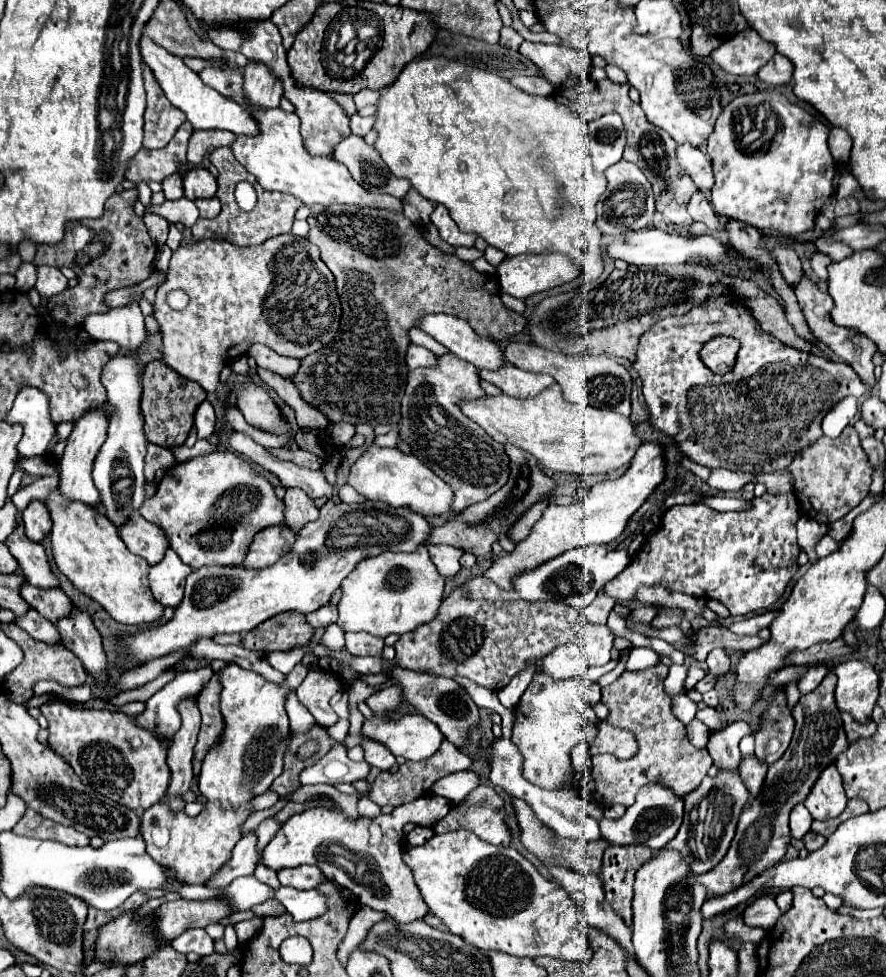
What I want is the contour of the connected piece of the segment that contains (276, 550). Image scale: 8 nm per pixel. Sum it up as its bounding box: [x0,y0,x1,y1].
[242,526,296,570]

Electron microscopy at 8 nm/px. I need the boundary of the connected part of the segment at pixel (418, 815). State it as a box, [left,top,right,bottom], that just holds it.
[262,794,452,924]

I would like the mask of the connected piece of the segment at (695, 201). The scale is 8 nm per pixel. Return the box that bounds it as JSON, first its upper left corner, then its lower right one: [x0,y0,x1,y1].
[688,190,724,232]

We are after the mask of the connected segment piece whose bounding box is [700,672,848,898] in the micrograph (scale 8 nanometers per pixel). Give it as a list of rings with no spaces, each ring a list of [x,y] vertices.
[[[828,672],[828,678],[824,678],[824,682],[820,682],[816,690],[804,694],[792,708],[796,728],[788,750],[778,762],[774,762],[768,768],[762,794],[744,806],[742,816],[738,820],[736,836],[724,860],[708,874],[700,876],[700,882],[708,890],[708,898],[718,898],[720,894],[728,894],[728,890],[736,890],[736,886],[744,886],[744,882],[752,882],[752,878],[760,876],[764,870],[772,868],[776,862],[782,860],[790,840],[788,828],[790,810],[808,796],[820,772],[830,762],[834,762],[838,754],[848,750],[848,740],[842,728],[840,712],[836,710],[834,704],[834,686],[836,674]]]

